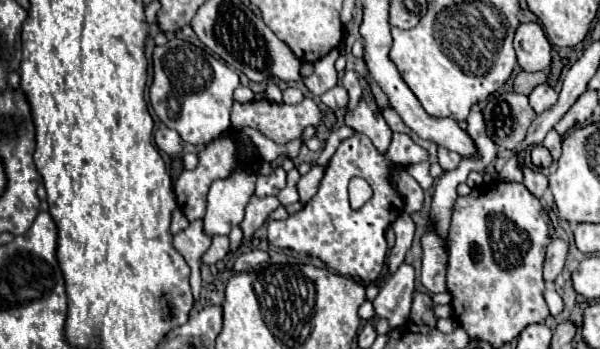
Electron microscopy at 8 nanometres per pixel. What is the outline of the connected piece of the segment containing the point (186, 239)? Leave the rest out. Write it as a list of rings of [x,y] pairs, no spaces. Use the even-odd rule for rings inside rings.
[[[203,219],[189,223],[187,229],[177,233],[173,237],[173,245],[177,251],[181,251],[183,259],[187,261],[191,269],[191,289],[193,297],[199,297],[201,291],[201,277],[199,277],[199,267],[201,267],[201,255],[211,247],[211,237],[203,229]]]

